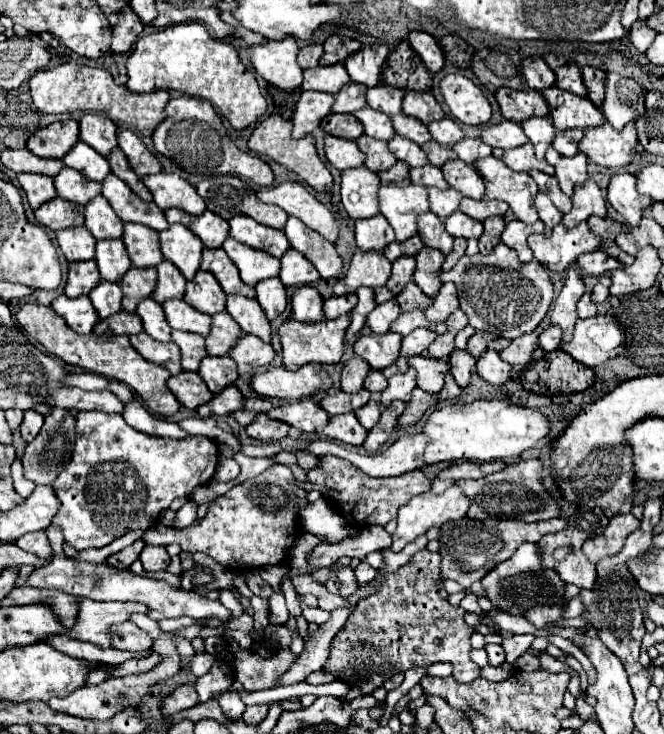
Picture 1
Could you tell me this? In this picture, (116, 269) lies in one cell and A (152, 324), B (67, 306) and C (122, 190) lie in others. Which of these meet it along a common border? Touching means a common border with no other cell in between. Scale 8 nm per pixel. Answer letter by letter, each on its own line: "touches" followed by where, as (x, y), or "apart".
A: apart
B: apart
C: apart

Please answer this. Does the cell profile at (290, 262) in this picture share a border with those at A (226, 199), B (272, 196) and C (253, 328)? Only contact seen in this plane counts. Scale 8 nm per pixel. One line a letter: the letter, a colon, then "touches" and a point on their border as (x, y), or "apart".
A: apart
B: apart
C: apart

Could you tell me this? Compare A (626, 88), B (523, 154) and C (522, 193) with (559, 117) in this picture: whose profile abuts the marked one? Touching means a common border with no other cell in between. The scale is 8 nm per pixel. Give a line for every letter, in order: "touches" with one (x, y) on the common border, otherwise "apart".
A: touches (603, 114)
B: apart
C: apart

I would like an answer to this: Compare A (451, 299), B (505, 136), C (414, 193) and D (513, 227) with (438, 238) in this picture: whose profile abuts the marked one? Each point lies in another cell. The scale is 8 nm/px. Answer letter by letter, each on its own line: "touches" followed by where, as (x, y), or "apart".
A: apart
B: apart
C: touches (417, 220)
D: apart

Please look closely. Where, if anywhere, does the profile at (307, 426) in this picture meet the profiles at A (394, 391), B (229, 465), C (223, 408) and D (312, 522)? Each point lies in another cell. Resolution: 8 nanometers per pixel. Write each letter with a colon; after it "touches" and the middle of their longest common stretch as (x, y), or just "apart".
A: apart
B: apart
C: apart
D: apart

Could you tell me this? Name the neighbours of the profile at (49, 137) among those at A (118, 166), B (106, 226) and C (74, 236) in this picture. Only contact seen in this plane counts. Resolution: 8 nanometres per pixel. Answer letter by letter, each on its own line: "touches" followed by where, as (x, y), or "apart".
A: apart
B: apart
C: apart

